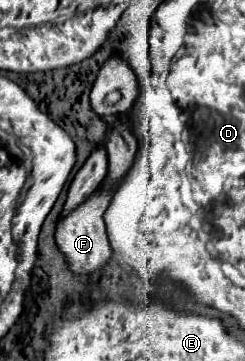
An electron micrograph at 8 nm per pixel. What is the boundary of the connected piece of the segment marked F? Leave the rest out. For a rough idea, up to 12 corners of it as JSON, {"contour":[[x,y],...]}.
{"contour":[[95,191],[57,223],[55,243],[79,277],[111,259],[103,213]]}

